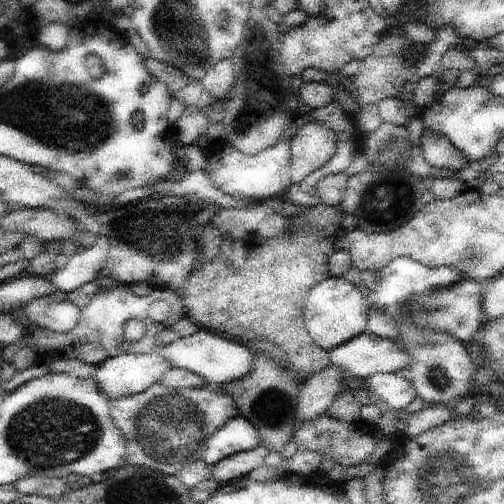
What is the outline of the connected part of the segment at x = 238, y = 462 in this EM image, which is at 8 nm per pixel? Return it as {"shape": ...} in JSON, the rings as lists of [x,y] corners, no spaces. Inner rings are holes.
{"shape":[[[264,444],[256,446],[254,450],[240,452],[239,454],[224,458],[221,462],[211,467],[212,478],[220,485],[233,482],[236,478],[248,477],[258,467],[265,464],[268,448]]]}

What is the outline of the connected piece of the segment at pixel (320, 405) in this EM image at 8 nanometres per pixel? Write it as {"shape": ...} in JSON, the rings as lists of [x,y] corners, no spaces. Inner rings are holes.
{"shape":[[[331,363],[328,368],[324,368],[322,372],[312,375],[302,385],[298,394],[298,406],[295,406],[294,410],[296,412],[294,432],[292,432],[290,442],[286,444],[286,448],[281,452],[285,460],[292,459],[292,456],[299,451],[298,444],[294,442],[296,430],[304,422],[314,420],[320,414],[326,414],[338,394],[352,392],[348,386],[344,385],[343,379],[343,370]]]}

